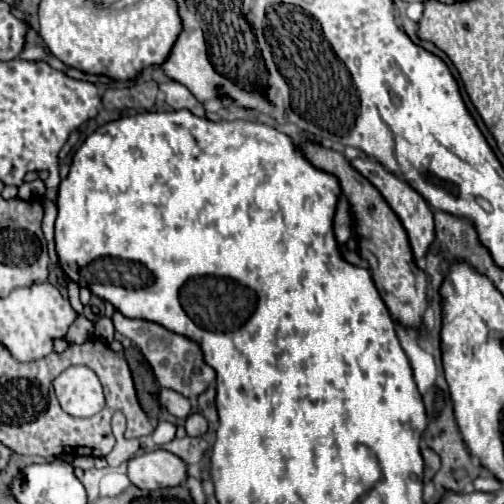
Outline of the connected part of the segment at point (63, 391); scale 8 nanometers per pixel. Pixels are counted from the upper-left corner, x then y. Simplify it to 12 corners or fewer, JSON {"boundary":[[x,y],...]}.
{"boundary":[[72,366],[54,380],[62,410],[94,416],[104,408],[98,376]]}

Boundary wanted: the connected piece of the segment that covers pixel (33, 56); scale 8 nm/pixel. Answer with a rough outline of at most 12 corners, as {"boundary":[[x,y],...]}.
{"boundary":[[28,24],[22,60],[48,62],[63,72],[68,69],[58,58],[50,56],[38,42],[38,32]]}

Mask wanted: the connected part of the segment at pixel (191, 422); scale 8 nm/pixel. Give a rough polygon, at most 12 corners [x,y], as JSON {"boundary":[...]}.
{"boundary":[[202,414],[186,418],[188,436],[202,436],[208,422]]}

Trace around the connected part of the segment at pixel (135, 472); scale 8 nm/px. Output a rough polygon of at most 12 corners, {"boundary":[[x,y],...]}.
{"boundary":[[152,450],[128,460],[128,478],[140,490],[186,480],[186,464]]}

